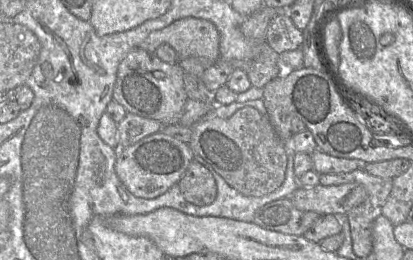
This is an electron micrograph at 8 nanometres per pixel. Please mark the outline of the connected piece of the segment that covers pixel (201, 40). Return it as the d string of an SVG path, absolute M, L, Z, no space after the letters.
M187 17L151 32L138 48L155 53L161 45L168 44L176 51L179 60L197 57L212 64L220 58L219 43L220 35L213 23Z

